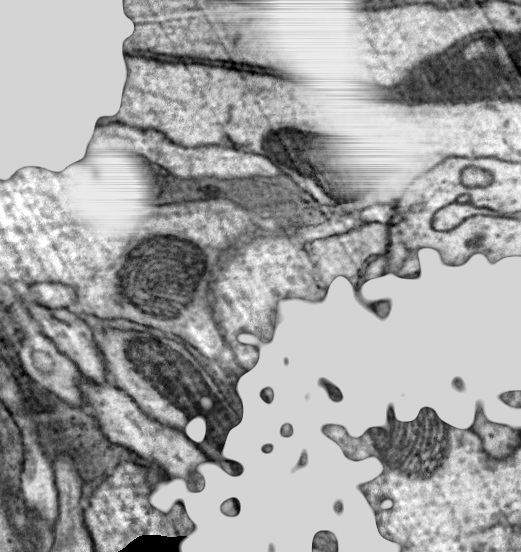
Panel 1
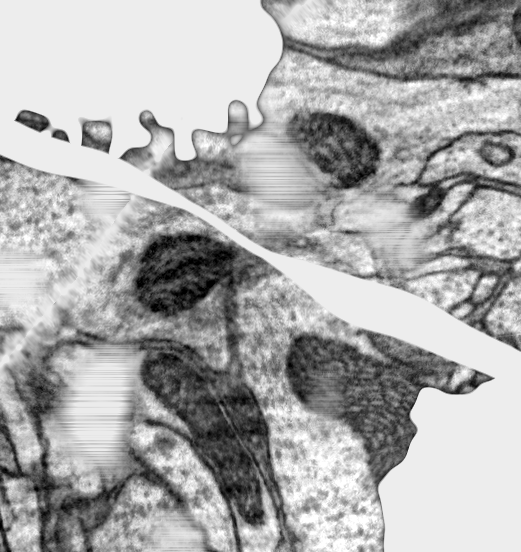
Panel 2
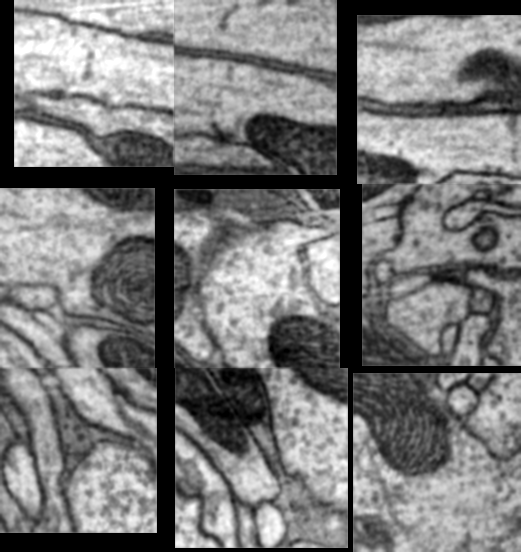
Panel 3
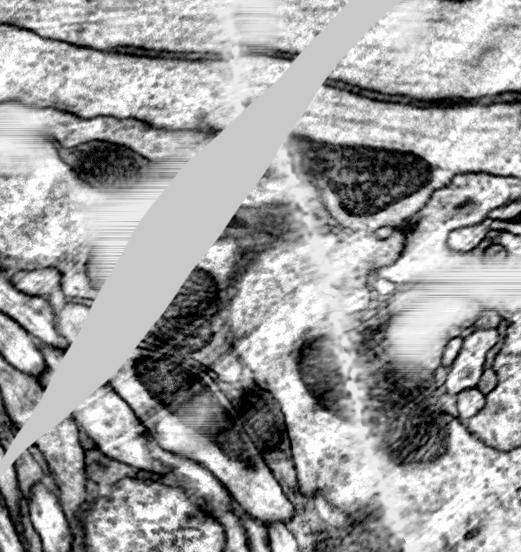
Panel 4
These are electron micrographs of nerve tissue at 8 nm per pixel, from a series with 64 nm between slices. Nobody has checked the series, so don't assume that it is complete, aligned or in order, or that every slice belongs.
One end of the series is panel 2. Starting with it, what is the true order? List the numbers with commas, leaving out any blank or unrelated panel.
2, 1, 3, 4

